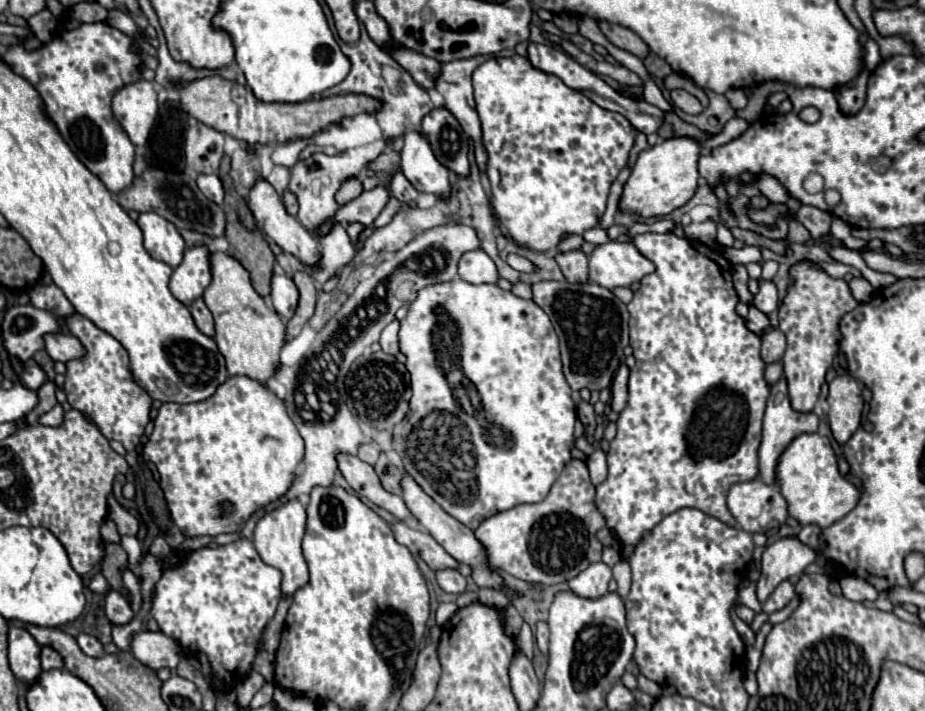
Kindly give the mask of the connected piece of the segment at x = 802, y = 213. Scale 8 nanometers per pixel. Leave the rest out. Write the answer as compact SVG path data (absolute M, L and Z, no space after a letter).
M801 206L795 212L795 220L799 220L811 232L811 236L815 240L823 234L829 234L829 226L831 226L831 214L829 212L823 212L823 210L813 208L813 206Z

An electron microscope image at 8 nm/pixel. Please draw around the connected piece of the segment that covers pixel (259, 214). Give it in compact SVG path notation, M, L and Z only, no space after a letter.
M259 180L259 182L251 188L251 192L249 192L249 208L251 208L251 212L253 212L255 218L263 220L261 230L263 230L267 236L271 236L285 252L293 254L293 256L295 256L297 260L301 260L305 266L311 266L311 268L313 268L313 266L319 264L321 252L319 252L317 240L313 238L313 234L311 234L309 230L305 230L303 226L299 226L299 222L285 212L279 194L273 190L273 186L271 186L269 182Z

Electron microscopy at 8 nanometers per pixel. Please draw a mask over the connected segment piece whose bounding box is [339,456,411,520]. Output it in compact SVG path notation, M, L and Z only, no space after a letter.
M339 456L339 470L359 496L385 508L399 520L411 520L411 510L407 510L407 504L403 502L403 498L379 486L379 476L375 474L375 468L371 464L355 456Z

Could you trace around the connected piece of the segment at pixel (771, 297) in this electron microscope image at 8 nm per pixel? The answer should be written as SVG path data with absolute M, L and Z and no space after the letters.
M759 280L759 292L753 296L753 304L757 306L757 310L761 310L765 314L777 310L779 298L777 298L775 284L773 282L761 282Z

